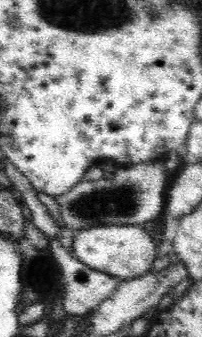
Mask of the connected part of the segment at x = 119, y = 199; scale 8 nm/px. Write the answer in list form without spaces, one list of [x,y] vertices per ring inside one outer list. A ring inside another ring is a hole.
[[[146,161],[138,165],[128,165],[128,167],[118,167],[118,169],[107,176],[103,176],[96,181],[82,181],[78,185],[71,187],[66,193],[54,196],[55,202],[59,205],[61,223],[64,227],[73,231],[80,231],[88,227],[100,227],[100,225],[139,225],[148,223],[156,217],[162,215],[164,205],[166,205],[166,191],[170,185],[170,178],[166,173],[166,163],[162,161]]]

